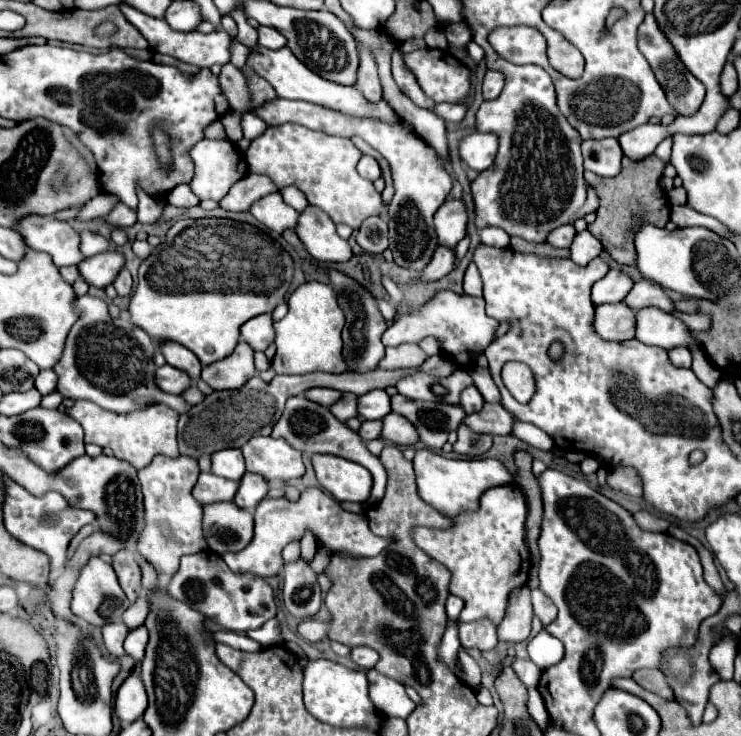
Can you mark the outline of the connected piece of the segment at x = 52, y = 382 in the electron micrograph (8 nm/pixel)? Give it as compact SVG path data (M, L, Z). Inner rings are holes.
M49 369L49 371L41 371L35 379L35 389L41 393L41 395L49 395L53 393L57 387L57 375Z

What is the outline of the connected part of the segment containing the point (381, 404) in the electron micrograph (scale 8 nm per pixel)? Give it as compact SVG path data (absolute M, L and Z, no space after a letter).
M381 389L369 391L369 393L361 395L361 397L357 397L357 411L359 411L359 417L363 421L383 419L391 411L389 395L385 391L381 391Z

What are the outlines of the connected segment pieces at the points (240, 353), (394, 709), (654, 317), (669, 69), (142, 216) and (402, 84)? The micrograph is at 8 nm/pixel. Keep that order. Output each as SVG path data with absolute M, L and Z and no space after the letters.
M243 341L235 347L235 351L229 357L203 367L201 371L201 379L213 391L243 387L253 375L255 375L253 349Z
M375 669L367 671L367 679L369 679L369 697L381 713L401 719L409 717L409 713L415 709L415 703L407 697L405 687L399 681L389 679L377 673Z
M645 307L637 311L635 339L645 345L673 349L679 345L695 345L693 337L679 319L655 307Z
M652 13L645 15L643 23L639 25L639 33L637 33L637 39L639 39L639 51L645 55L645 59L649 61L659 85L663 87L669 103L673 105L673 109L683 115L683 117L689 117L689 115L695 115L705 99L705 87L701 87L701 83L681 65L679 57L675 55L673 47L669 45L669 41L665 39L665 35L659 31L657 27L657 21Z
M137 187L139 203L137 206L137 223L151 225L161 219L163 210L167 205L166 201L155 201L151 196L143 193L140 187Z
M395 49L395 53L393 53L393 79L395 79L397 87L399 87L415 105L425 107L425 109L433 109L433 107L435 107L433 99L429 99L429 97L421 91L421 87L419 87L417 81L415 81L415 77L407 71L407 67L405 67L405 63L403 63L403 53L401 53L399 49Z

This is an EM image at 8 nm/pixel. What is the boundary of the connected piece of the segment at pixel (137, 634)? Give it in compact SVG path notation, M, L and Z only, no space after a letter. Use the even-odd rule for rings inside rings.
M141 625L137 627L135 631L129 631L127 639L125 639L125 653L135 659L135 661L141 661L143 655L145 655L145 645L147 645L147 629Z

